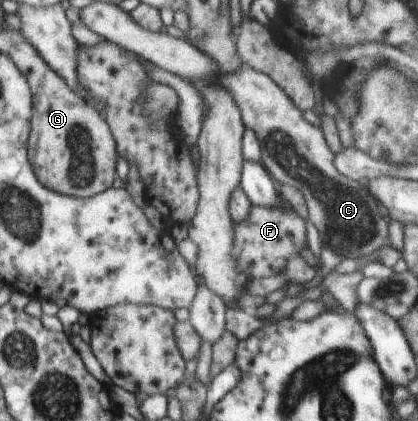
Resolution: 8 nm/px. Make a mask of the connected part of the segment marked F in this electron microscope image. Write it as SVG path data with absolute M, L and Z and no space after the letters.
M285 203L281 209L252 206L248 218L237 223L236 247L240 250L241 271L244 271L249 279L276 277L289 256L295 256L299 250L307 247L305 222Z

